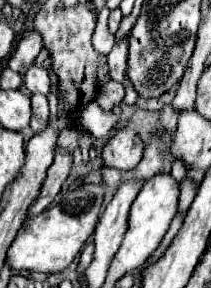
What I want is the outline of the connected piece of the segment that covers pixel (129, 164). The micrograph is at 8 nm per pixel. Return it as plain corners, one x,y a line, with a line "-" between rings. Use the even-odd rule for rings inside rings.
121,128
103,148
103,164
119,170
133,170
143,158
145,144
131,128

